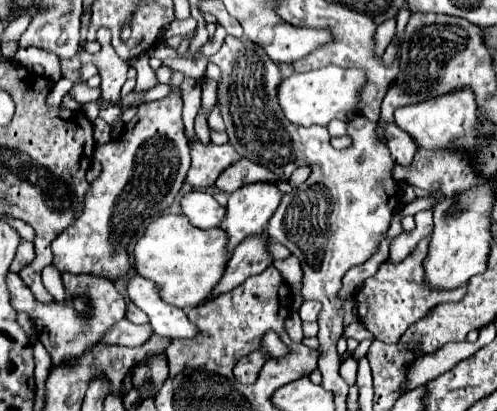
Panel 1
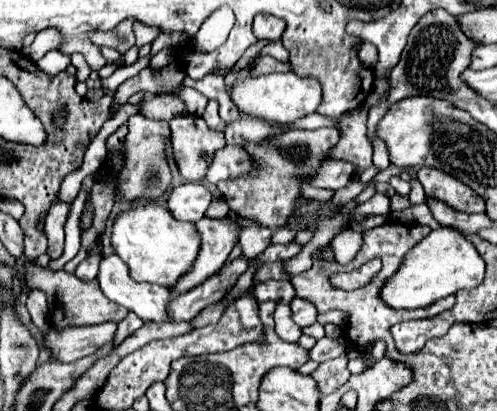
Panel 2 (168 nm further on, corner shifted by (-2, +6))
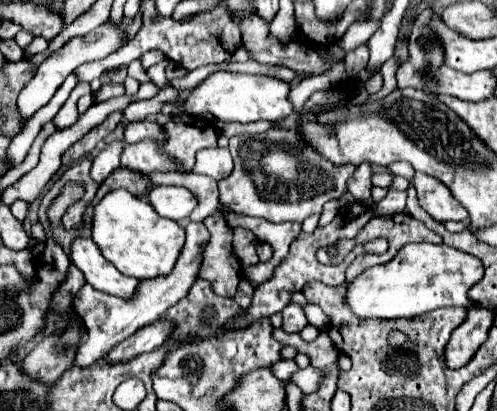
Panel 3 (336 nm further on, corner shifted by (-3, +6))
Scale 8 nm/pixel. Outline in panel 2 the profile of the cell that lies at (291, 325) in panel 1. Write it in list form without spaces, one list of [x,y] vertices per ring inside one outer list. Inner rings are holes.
[[[278,303],[274,312],[275,331],[282,340],[288,342],[298,342],[298,338],[302,336],[302,330],[298,324],[294,324],[290,306]]]

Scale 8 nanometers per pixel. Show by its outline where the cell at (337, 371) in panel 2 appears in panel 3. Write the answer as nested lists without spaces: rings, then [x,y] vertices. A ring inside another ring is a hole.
[[[309,366],[305,370],[299,370],[291,380],[303,390],[303,394],[313,394],[319,390],[319,386],[323,382],[323,372],[317,370],[315,366]]]

